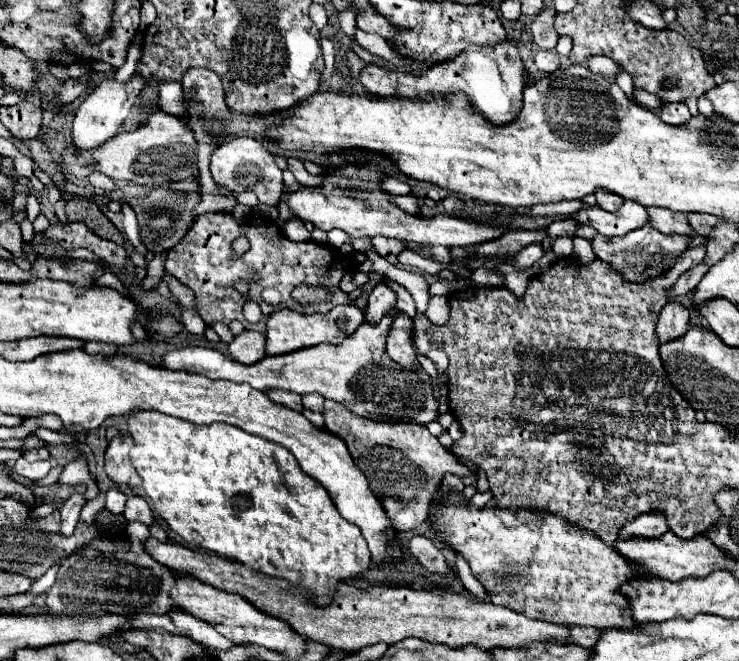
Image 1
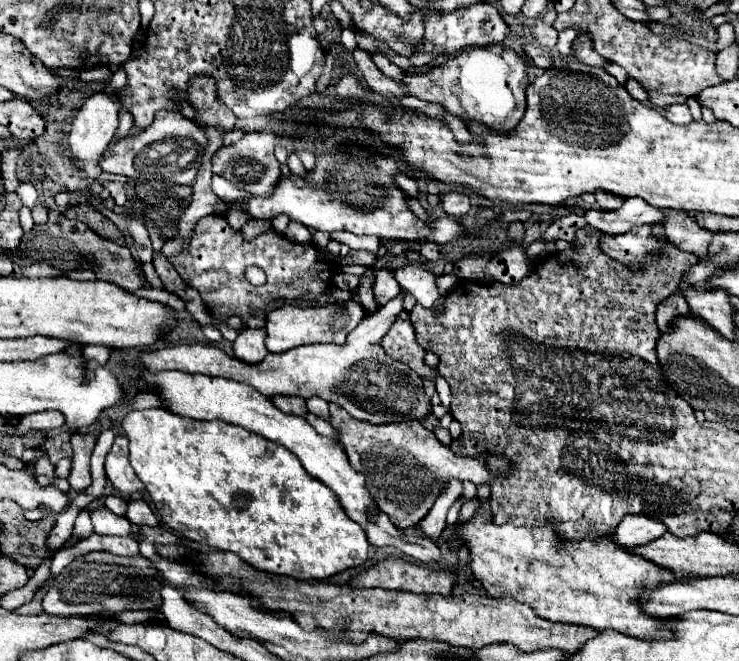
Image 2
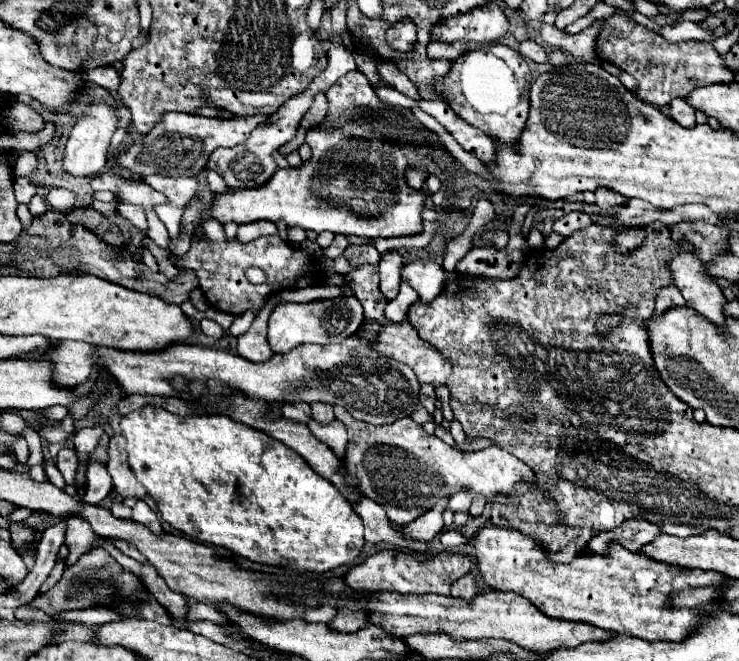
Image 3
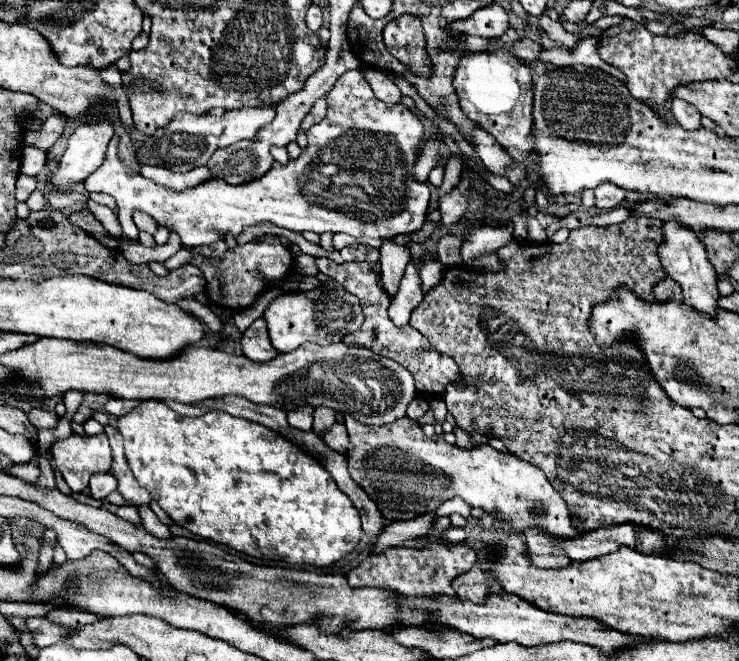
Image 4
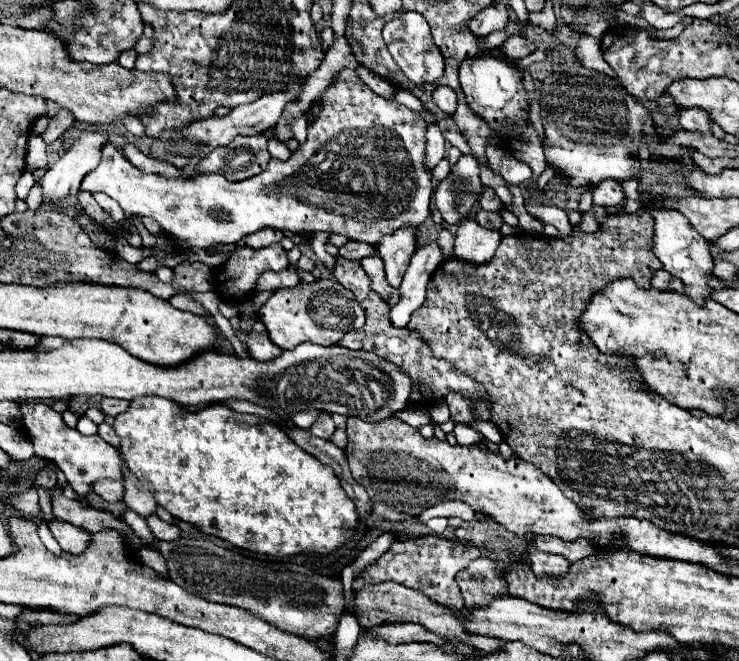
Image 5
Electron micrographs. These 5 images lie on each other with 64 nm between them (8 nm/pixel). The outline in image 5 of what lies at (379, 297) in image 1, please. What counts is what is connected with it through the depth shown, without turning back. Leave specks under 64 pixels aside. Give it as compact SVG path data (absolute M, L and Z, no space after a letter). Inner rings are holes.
M406 226L384 236L378 244L378 252L386 268L386 278L396 288L400 286L408 262L416 250L416 242L418 242L418 226Z

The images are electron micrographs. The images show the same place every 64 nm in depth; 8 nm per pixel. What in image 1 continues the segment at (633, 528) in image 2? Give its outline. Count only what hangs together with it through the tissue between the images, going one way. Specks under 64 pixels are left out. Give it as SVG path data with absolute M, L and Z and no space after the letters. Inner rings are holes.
M656 512L656 514L640 514L636 516L636 520L626 522L620 532L618 538L620 540L632 540L632 538L660 538L662 534L668 532L668 524L664 514Z

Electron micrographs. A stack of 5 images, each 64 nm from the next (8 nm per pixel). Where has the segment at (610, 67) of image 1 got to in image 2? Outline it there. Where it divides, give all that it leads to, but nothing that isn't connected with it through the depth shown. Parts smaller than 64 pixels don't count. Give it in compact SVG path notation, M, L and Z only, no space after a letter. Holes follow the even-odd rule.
M582 32L574 42L572 42L572 52L580 62L586 62L590 66L606 66L608 60L604 60L600 54L596 54L592 46L592 36L588 32Z

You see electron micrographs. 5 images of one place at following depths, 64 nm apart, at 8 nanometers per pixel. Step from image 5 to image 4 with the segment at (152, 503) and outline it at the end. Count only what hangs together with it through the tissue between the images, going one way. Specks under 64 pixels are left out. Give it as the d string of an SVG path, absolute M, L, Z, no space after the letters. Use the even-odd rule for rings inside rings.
M104 426L104 434L110 440L112 446L112 456L114 456L114 468L112 474L118 478L118 492L136 508L140 506L150 506L152 496L148 490L144 490L138 480L134 478L132 470L128 468L128 462L124 458L124 450L122 450L122 436L116 428L112 426Z

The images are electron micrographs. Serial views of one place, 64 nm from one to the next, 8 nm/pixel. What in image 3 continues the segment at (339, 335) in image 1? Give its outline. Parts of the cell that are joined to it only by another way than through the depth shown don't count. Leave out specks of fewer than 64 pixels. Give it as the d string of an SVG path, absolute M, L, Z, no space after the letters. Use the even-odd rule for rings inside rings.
M342 294L332 300L312 300L306 304L298 302L280 302L274 306L268 320L268 342L270 348L278 354L286 354L300 344L332 344L346 340L356 332L364 322L362 304L356 296Z

